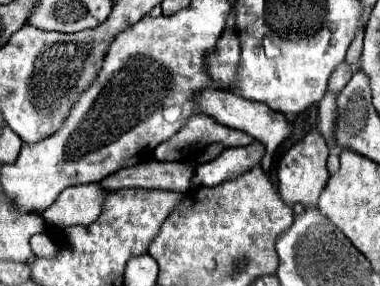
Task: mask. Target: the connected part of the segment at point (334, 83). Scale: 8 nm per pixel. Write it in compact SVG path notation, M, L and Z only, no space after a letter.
M347 61L339 63L339 65L337 65L337 69L333 71L331 79L329 79L329 91L339 93L339 91L347 85L347 81L351 79L351 75L353 75L353 67L351 67Z

